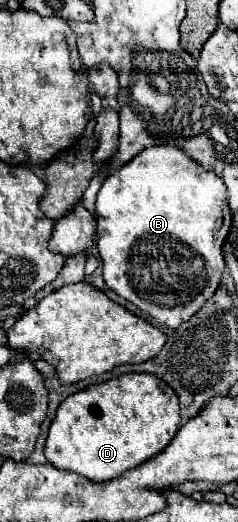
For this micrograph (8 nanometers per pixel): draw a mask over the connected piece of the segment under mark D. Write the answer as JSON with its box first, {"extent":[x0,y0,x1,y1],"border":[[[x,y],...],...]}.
{"extent":[44,374,180,482],"border":[[[124,374],[124,376],[120,376],[120,378],[112,378],[112,380],[108,380],[108,382],[94,384],[94,386],[90,386],[90,388],[86,388],[86,390],[80,390],[80,392],[68,396],[68,398],[58,406],[56,418],[54,418],[54,422],[50,424],[50,430],[48,430],[48,438],[46,438],[46,446],[44,446],[44,456],[46,456],[46,460],[48,460],[52,466],[58,466],[60,470],[68,470],[68,472],[80,474],[80,476],[84,476],[84,478],[88,478],[88,480],[92,480],[92,482],[108,482],[108,480],[114,480],[114,478],[122,476],[126,470],[132,470],[132,468],[140,466],[142,462],[146,462],[148,458],[156,456],[158,452],[162,452],[162,450],[170,444],[170,440],[176,436],[178,428],[180,428],[180,406],[178,406],[178,398],[176,398],[174,390],[168,388],[164,380],[160,380],[160,378],[152,376],[152,374]]]}

